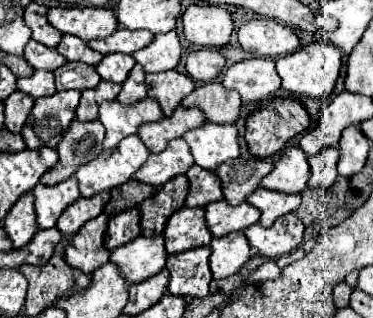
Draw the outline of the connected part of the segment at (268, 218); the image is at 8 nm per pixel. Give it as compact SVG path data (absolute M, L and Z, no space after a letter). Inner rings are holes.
M256 188L246 202L250 202L252 206L256 206L262 212L262 220L260 224L270 228L276 218L294 212L300 206L300 194L284 194L284 192L276 192L276 190L266 190L266 188Z

